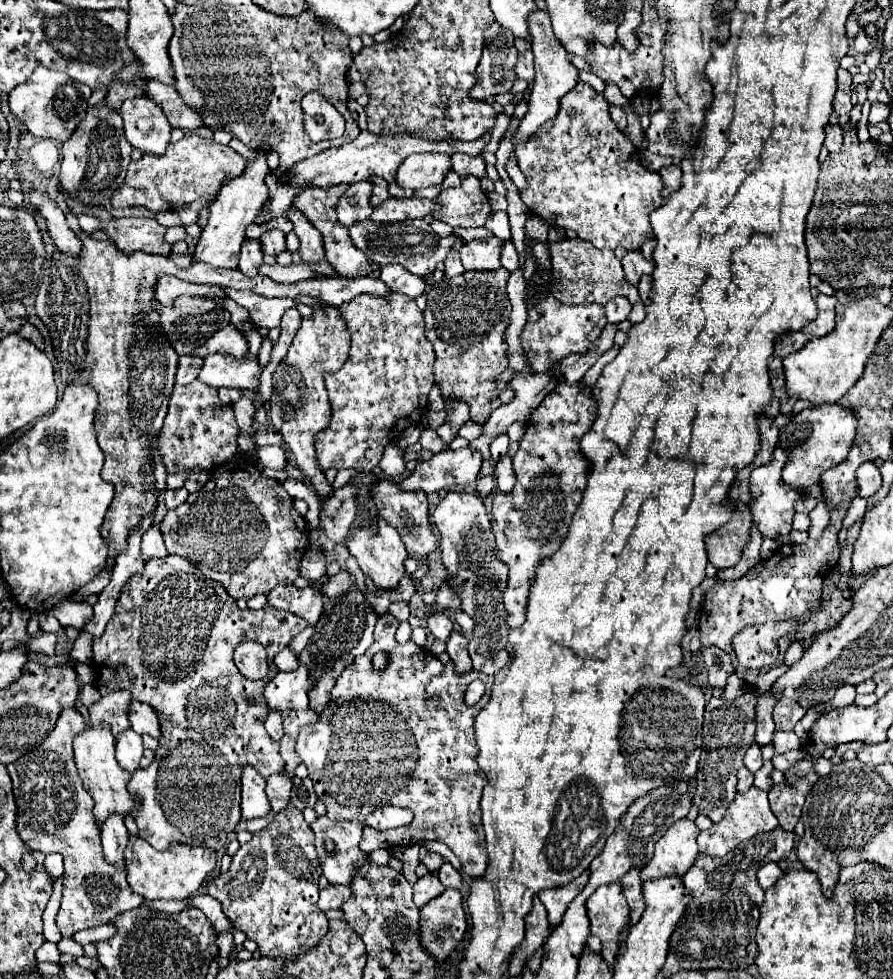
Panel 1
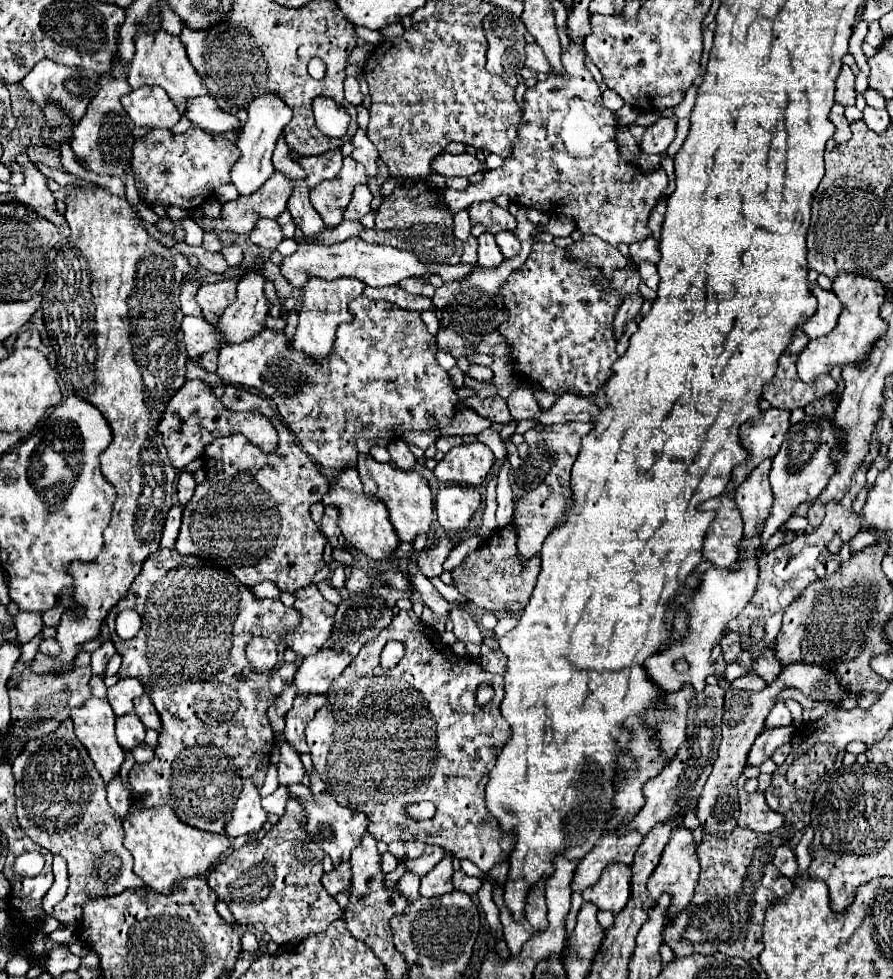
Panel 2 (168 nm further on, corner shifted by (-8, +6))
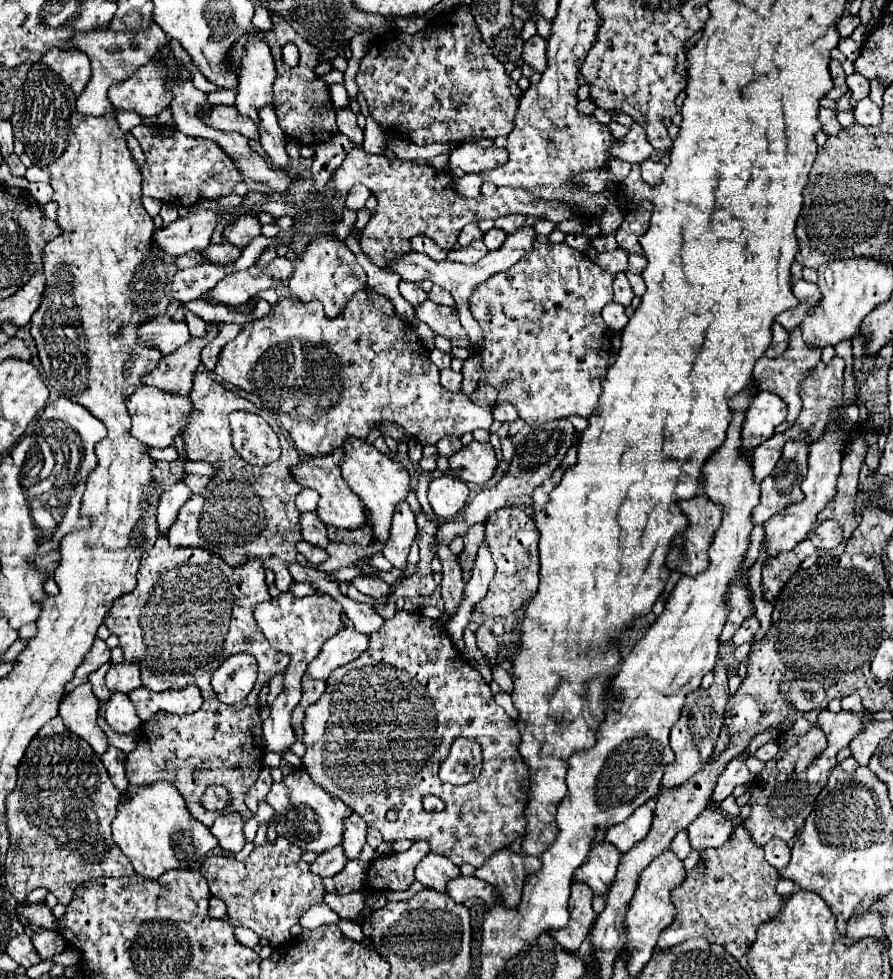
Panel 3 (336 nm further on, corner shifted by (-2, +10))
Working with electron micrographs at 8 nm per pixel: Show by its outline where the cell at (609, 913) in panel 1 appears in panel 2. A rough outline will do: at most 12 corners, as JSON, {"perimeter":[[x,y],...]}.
{"perimeter":[[611,863],[583,899],[619,913],[631,895],[631,867]]}

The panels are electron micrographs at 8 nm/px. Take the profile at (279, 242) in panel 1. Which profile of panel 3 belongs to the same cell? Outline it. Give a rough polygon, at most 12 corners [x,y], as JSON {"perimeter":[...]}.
{"perimeter":[[241,215],[223,235],[237,247],[247,247],[261,235],[257,217]]}

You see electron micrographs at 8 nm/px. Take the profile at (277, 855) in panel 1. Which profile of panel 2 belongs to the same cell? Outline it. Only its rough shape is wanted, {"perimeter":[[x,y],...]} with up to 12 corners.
{"perimeter":[[303,807],[207,883],[237,925],[277,945],[343,917]]}

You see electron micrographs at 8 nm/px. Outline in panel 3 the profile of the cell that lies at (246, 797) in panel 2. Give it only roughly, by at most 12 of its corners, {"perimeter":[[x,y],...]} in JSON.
{"perimeter":[[239,813],[215,819],[211,833],[227,853],[245,845]]}

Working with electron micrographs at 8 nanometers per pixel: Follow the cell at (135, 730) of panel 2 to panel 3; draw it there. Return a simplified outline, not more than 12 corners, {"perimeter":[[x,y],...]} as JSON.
{"perimeter":[[111,695],[105,719],[117,733],[139,727],[127,695]]}

